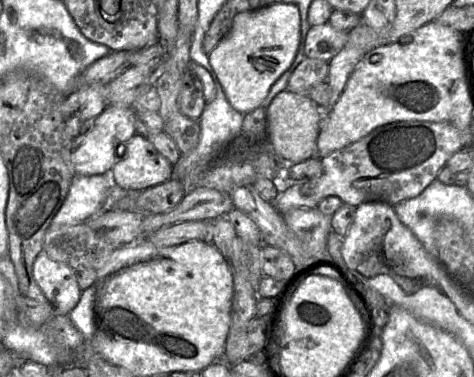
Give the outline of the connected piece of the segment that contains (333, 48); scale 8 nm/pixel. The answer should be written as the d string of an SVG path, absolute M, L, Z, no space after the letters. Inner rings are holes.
M328 22L312 26L304 43L306 58L328 62L345 46L348 32L334 29Z

